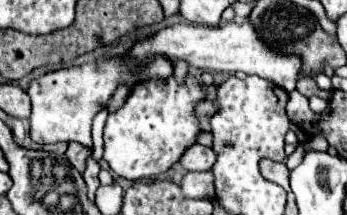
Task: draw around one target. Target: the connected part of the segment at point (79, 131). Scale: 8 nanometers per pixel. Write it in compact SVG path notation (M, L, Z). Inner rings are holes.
M249 21L245 23L223 23L221 27L201 27L201 25L173 25L157 31L151 37L145 37L119 57L99 59L93 63L85 63L79 67L63 67L57 71L49 71L29 83L31 97L31 139L35 143L59 143L59 141L77 141L81 145L91 147L91 123L93 117L105 107L119 85L127 85L133 89L141 77L139 71L151 63L157 55L163 55L171 65L177 61L185 61L191 67L201 71L227 71L237 73L243 71L247 75L259 75L285 91L293 91L297 83L297 73L301 69L299 57L289 57L281 53L273 53L265 49L263 41L257 39L255 29Z

